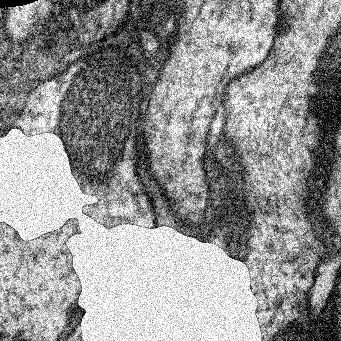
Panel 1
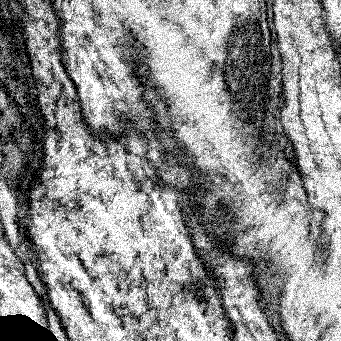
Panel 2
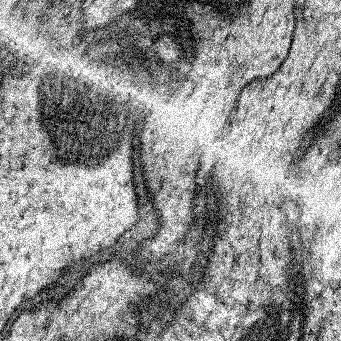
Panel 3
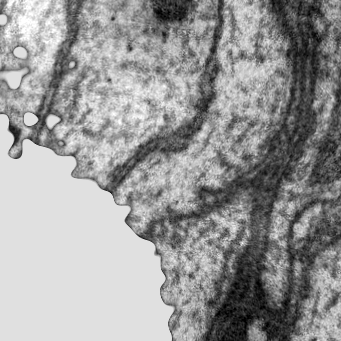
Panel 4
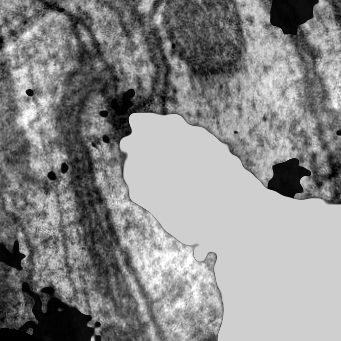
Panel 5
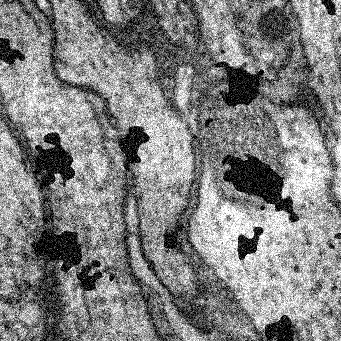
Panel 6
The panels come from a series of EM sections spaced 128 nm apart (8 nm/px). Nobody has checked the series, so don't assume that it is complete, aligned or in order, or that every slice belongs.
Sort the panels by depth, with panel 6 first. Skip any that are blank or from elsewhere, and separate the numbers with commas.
6, 3, 1, 5, 4, 2

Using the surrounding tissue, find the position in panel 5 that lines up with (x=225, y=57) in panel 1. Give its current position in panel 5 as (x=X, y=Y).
(x=95, y=14)

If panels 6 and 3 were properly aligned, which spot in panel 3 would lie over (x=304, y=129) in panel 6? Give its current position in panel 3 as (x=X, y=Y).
(x=9, y=121)

